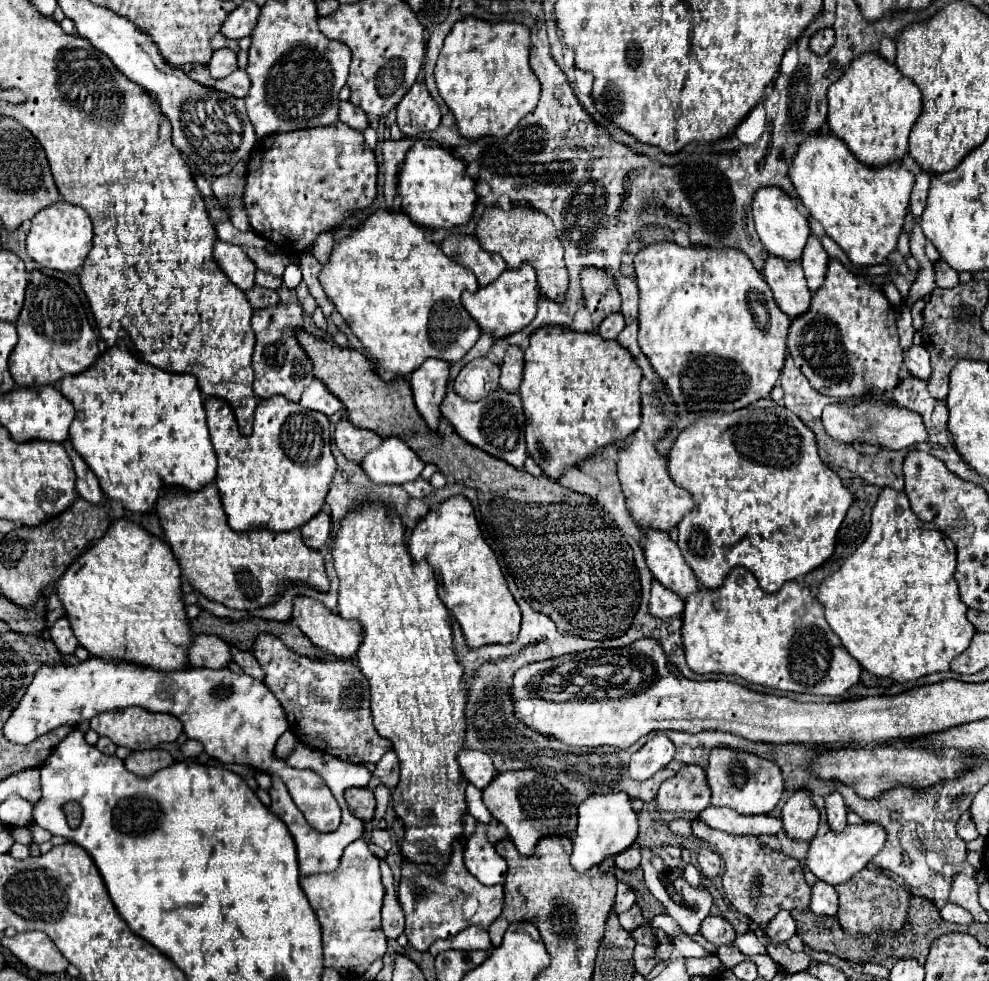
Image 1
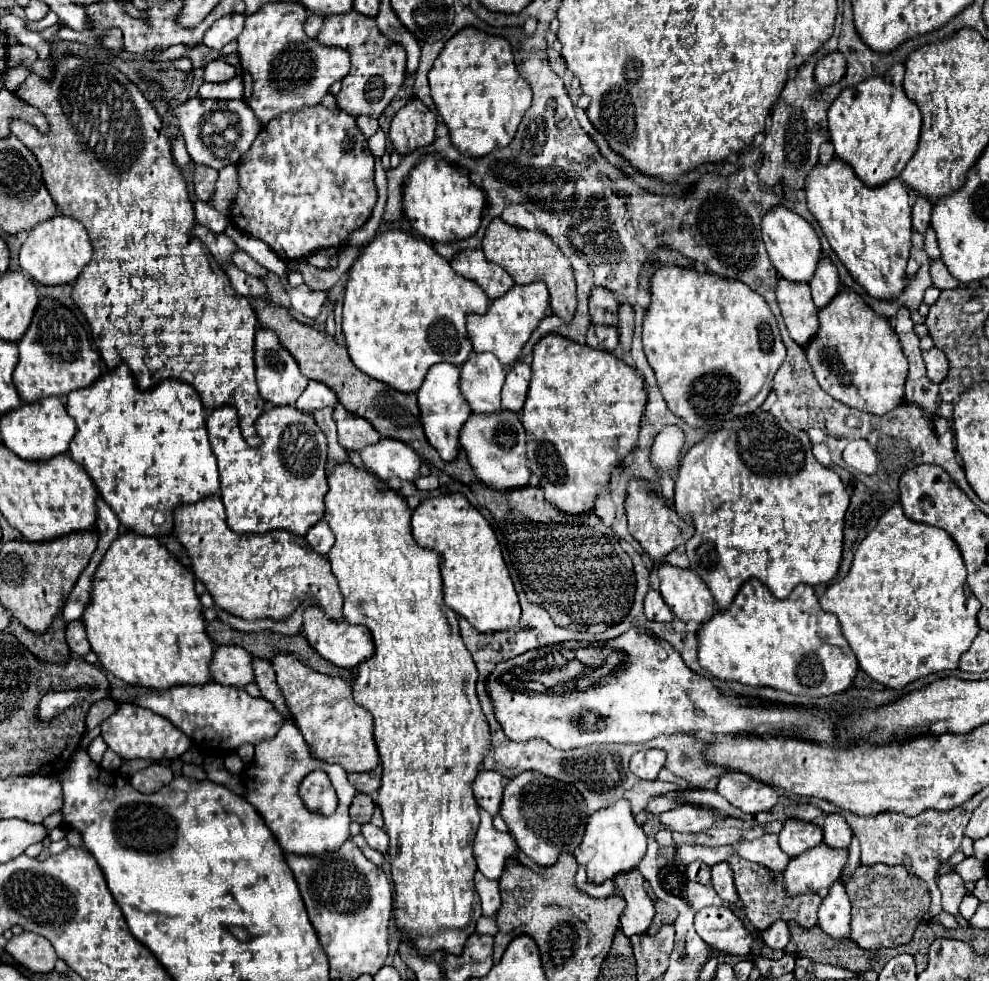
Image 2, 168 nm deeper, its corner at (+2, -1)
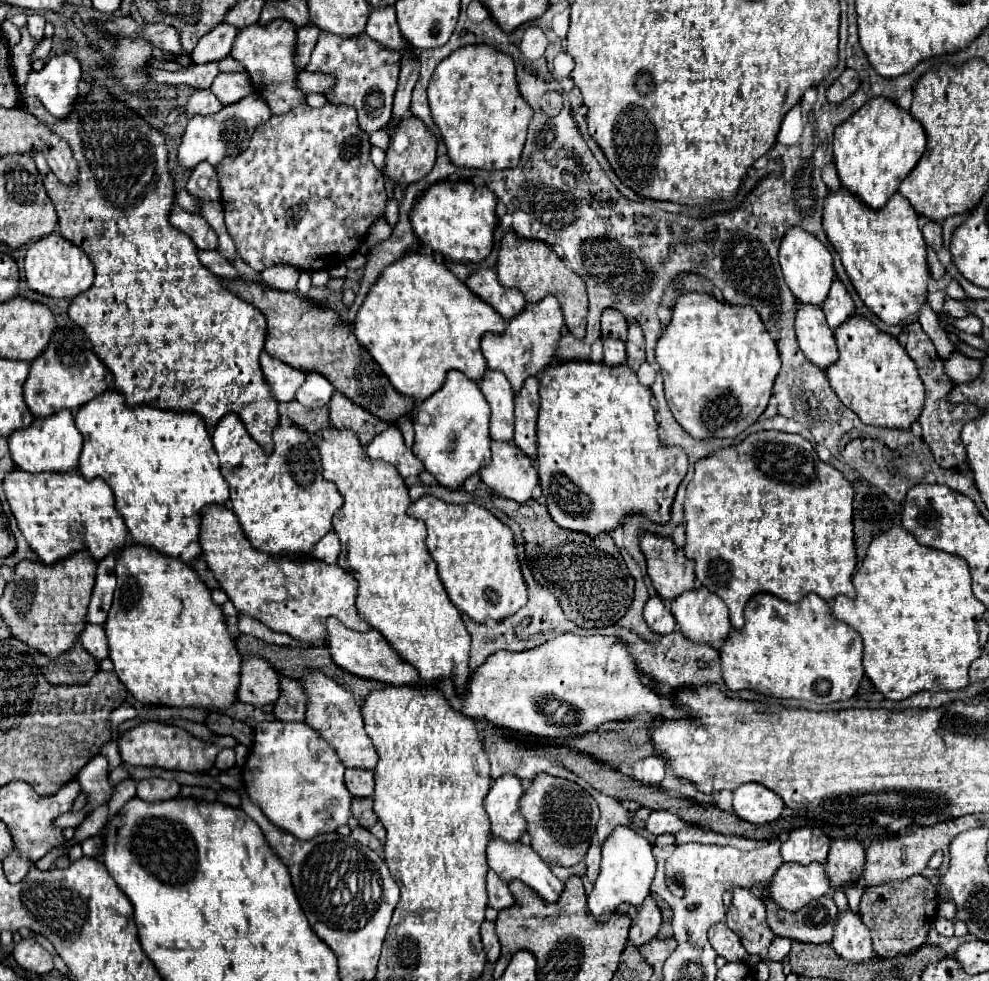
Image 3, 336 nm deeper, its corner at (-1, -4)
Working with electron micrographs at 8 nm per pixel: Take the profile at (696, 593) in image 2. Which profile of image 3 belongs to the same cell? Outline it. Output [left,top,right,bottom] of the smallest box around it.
[671,588,733,644]

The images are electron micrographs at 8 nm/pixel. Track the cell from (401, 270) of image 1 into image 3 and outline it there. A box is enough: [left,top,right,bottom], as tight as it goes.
[355,254,507,402]

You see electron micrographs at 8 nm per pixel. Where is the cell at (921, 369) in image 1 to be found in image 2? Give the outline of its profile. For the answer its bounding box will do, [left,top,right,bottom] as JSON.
[922,347,948,383]

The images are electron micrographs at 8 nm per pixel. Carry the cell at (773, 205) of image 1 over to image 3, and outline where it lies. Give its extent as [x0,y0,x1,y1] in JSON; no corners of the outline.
[779,228,835,306]

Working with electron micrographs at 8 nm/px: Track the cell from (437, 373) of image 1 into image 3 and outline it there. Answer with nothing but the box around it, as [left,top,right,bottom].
[413,370,491,490]

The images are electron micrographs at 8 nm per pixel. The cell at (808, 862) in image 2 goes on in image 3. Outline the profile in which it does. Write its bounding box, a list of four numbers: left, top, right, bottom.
[769,862,829,912]

